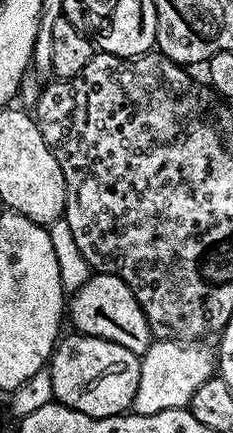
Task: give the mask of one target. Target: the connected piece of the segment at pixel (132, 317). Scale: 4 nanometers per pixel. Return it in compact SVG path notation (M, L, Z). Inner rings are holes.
M92 272L82 287L70 294L69 321L70 317L76 325L74 328L86 337L100 337L121 343L121 347L140 355L150 347L153 340L145 311L141 311L141 303L137 303L130 287L112 273Z

